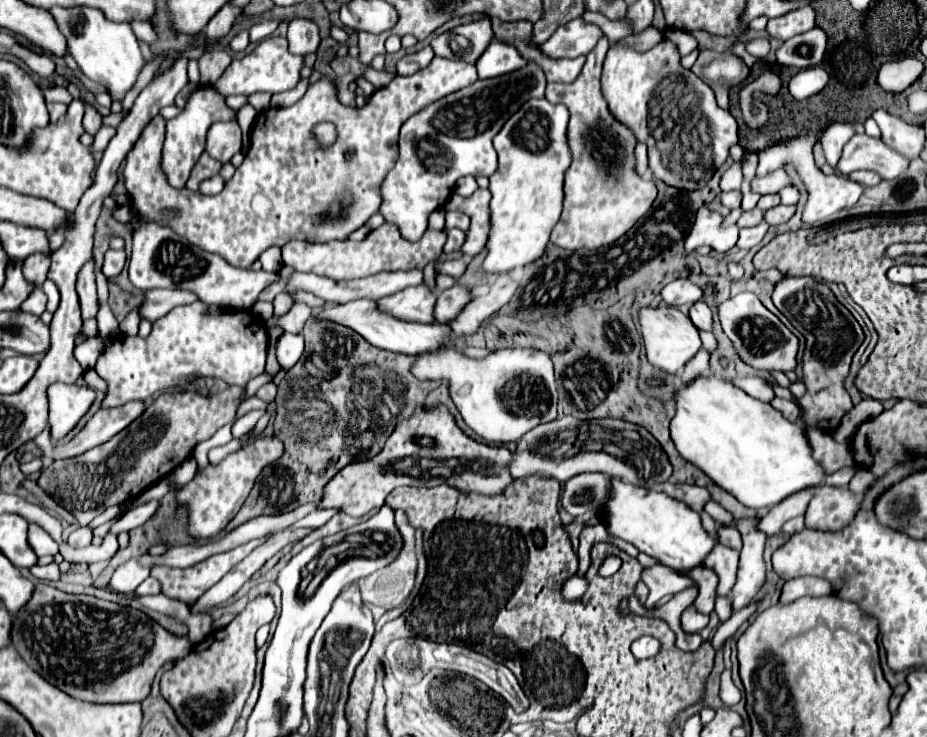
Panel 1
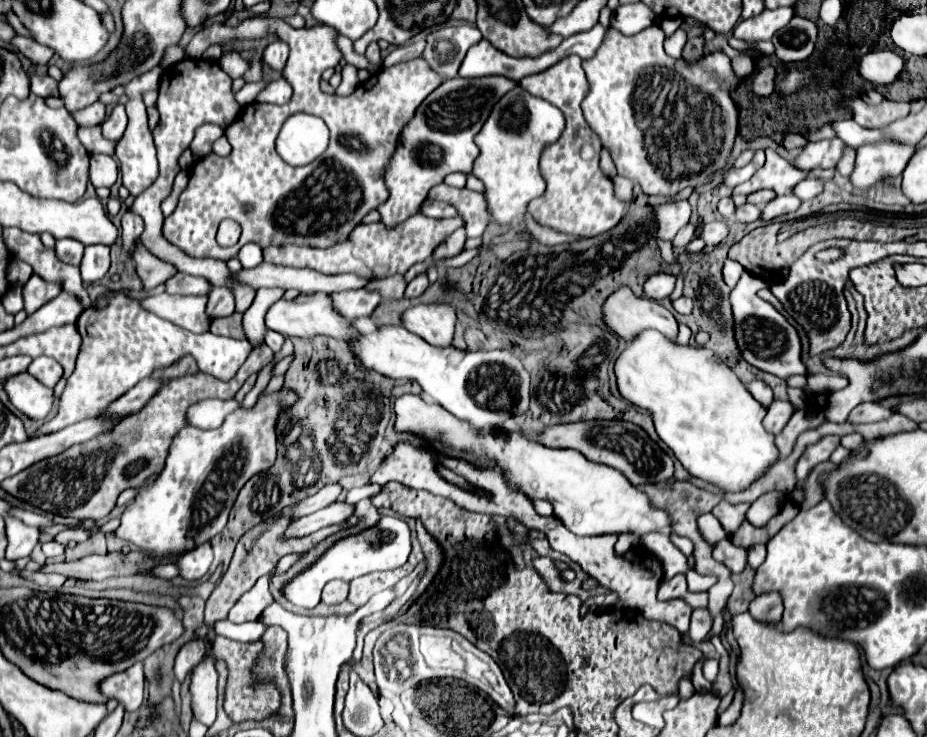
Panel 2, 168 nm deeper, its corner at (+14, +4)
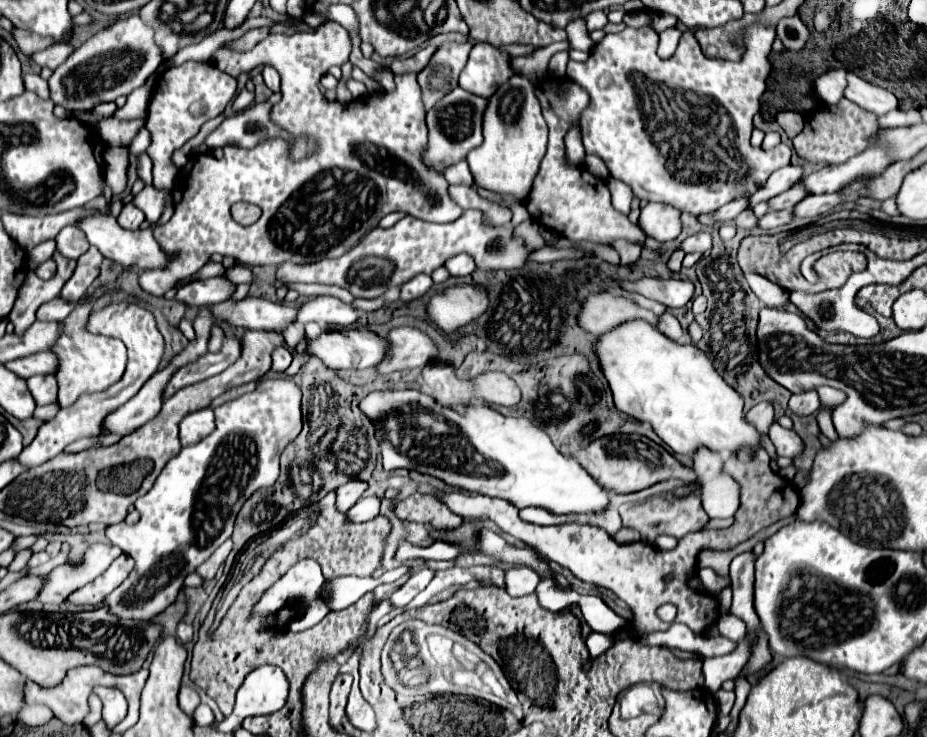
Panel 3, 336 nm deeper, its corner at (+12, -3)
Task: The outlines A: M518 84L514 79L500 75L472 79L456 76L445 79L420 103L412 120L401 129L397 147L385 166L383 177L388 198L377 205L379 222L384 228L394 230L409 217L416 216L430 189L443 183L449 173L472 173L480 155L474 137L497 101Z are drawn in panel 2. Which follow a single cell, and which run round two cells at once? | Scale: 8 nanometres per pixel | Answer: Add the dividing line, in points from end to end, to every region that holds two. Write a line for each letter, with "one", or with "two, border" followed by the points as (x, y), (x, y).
A: one

